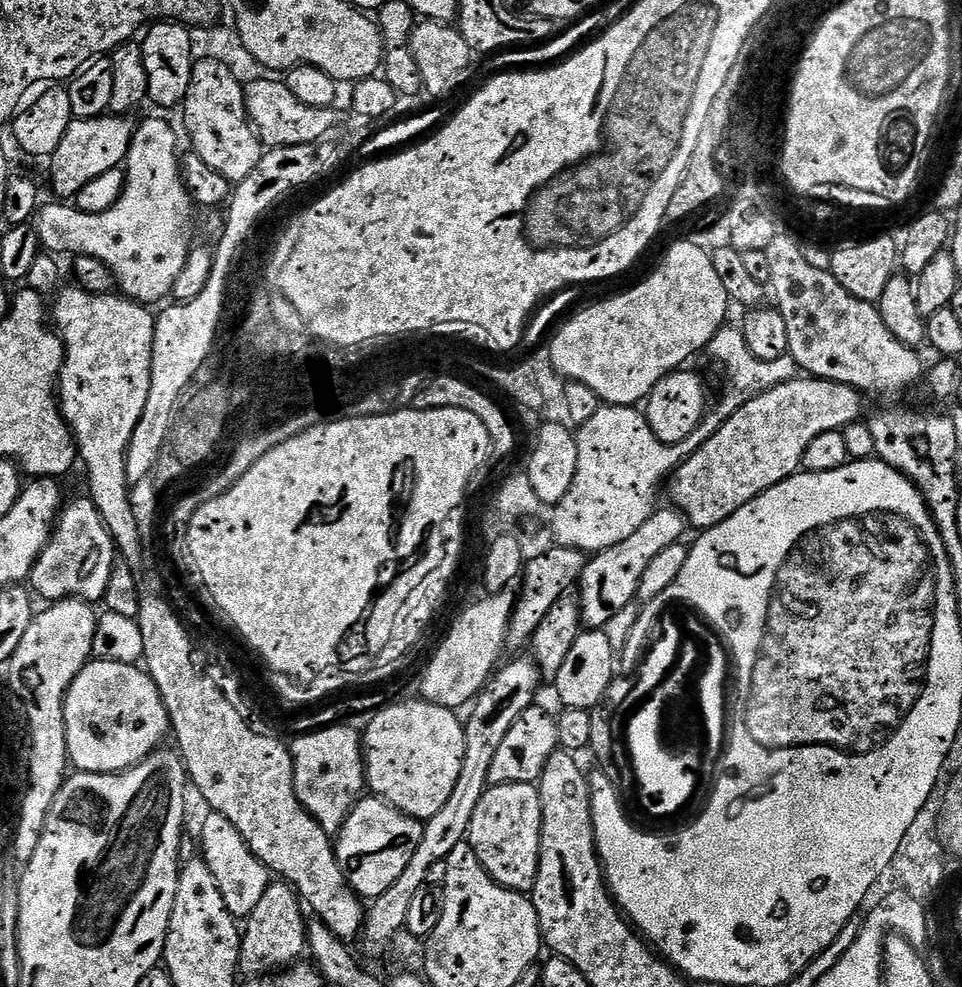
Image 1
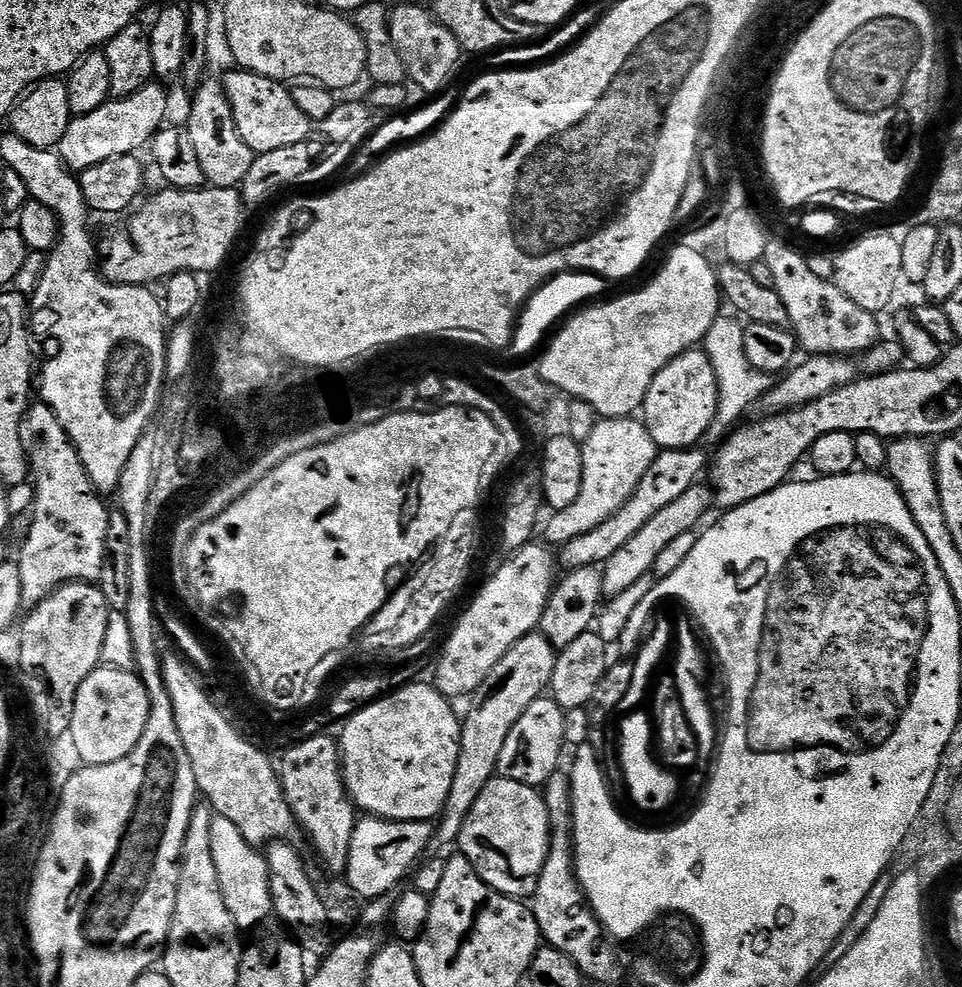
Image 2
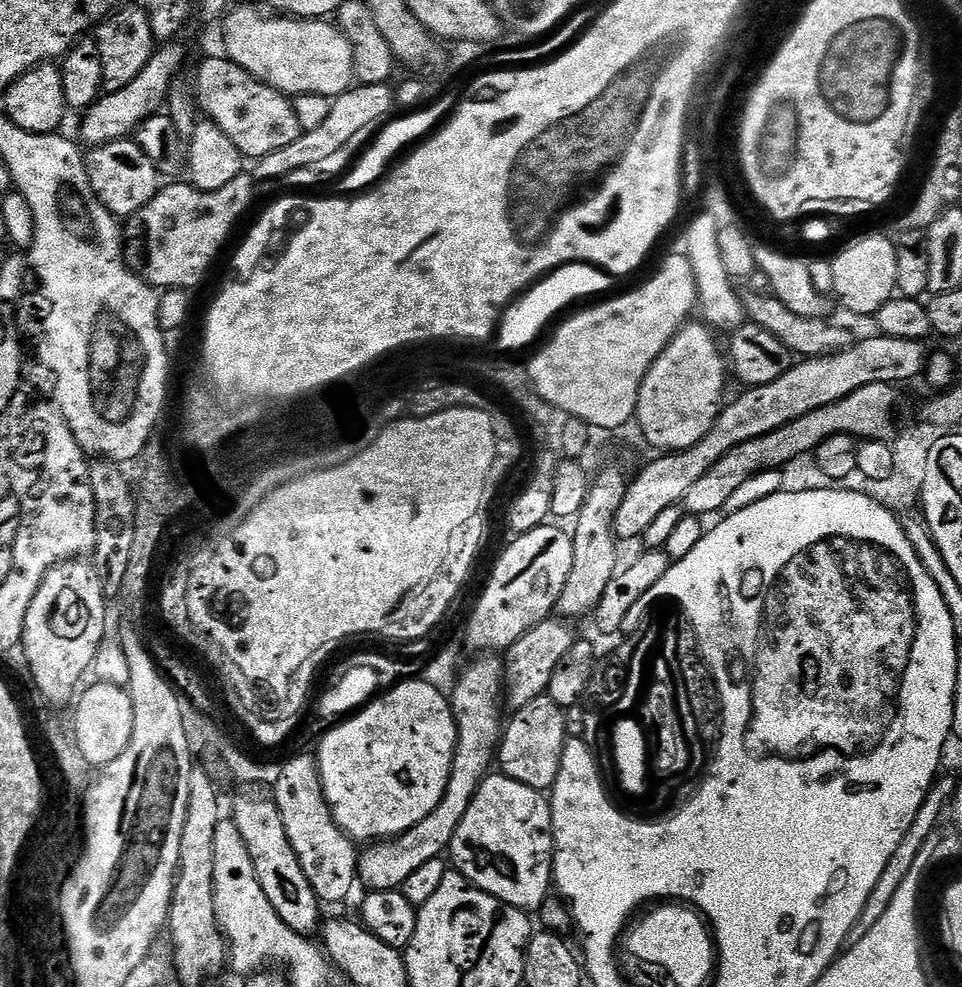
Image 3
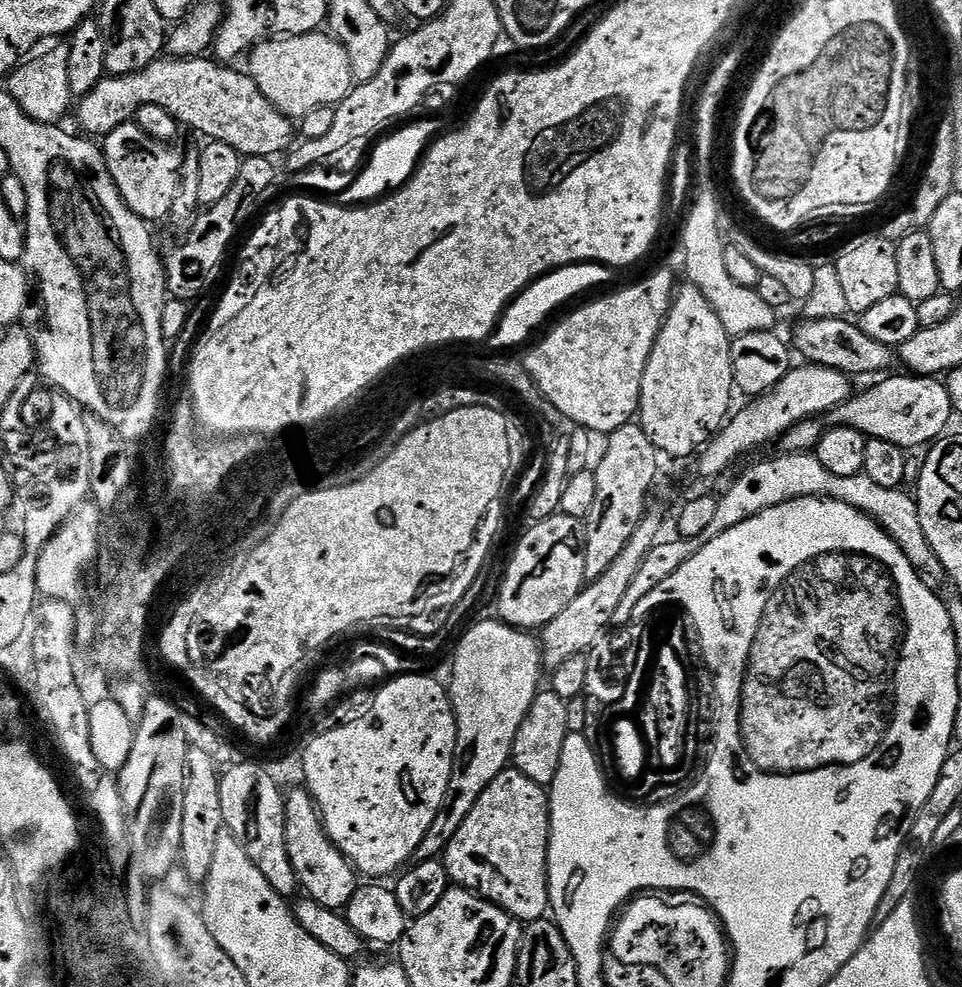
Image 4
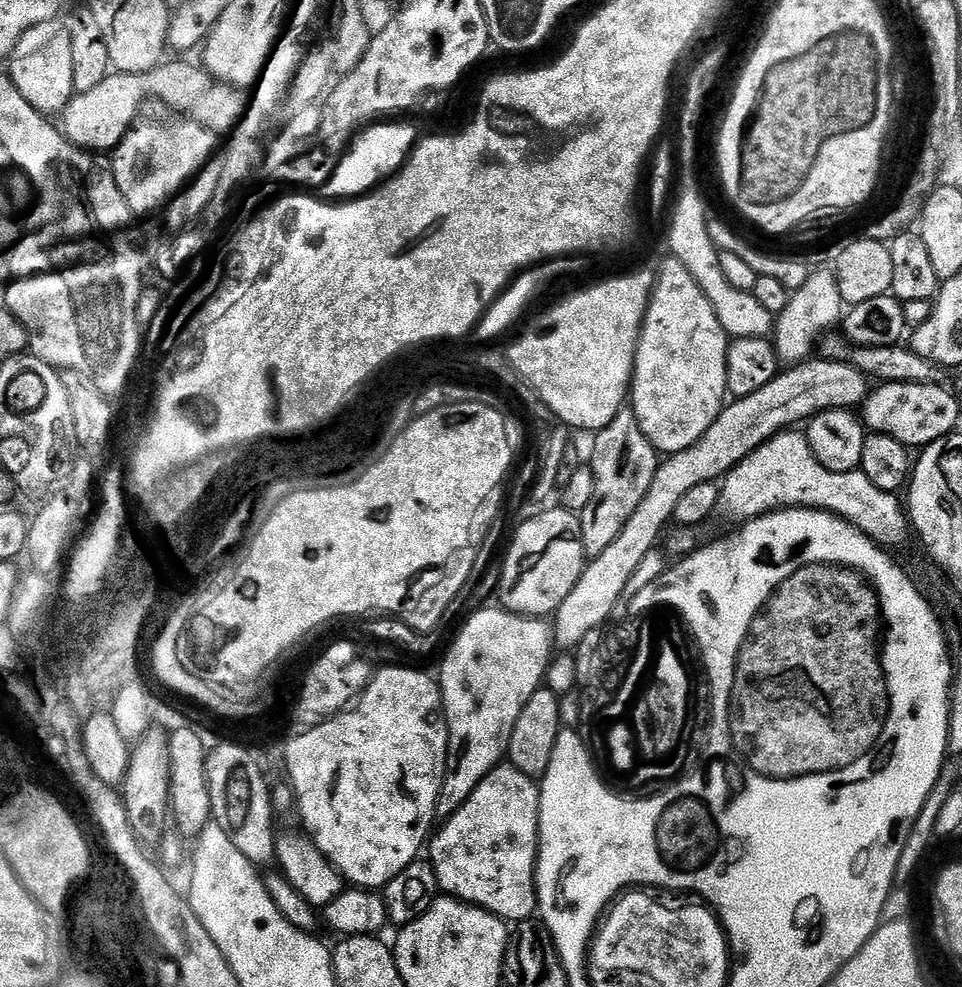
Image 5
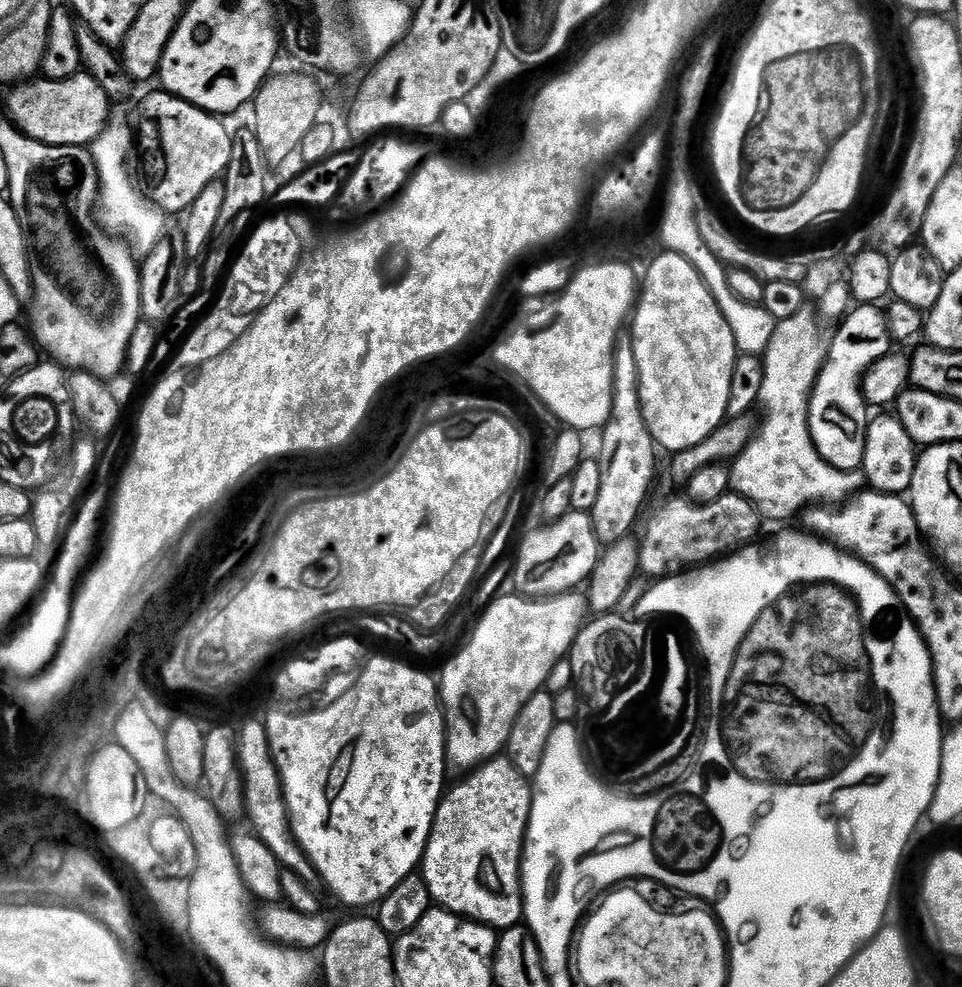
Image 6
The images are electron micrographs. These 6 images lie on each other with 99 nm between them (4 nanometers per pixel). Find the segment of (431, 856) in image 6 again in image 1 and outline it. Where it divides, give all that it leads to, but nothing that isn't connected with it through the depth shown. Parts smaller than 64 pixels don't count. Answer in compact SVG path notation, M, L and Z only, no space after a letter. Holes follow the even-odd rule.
M494 784L484 793L474 818L470 818L467 844L478 854L478 862L502 886L531 893L540 865L542 802L536 784Z

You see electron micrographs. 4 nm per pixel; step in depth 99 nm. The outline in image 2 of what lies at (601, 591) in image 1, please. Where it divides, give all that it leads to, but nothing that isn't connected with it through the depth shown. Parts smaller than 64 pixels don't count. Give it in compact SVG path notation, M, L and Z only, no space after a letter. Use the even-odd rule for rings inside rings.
M697 482L690 486L690 490L686 490L686 494L682 494L676 501L670 502L670 506L658 510L658 514L654 514L654 518L650 518L650 522L646 522L646 526L642 526L642 530L638 530L638 534L634 534L634 538L630 538L630 542L626 542L626 546L622 546L622 550L618 550L618 554L611 556L602 565L605 597L611 598L622 594L622 590L634 586L634 582L638 582L638 578L649 575L655 569L658 554L662 554L664 547L681 534L696 532L699 529L700 519L708 511L713 511L713 508L714 497L711 487L707 483Z

